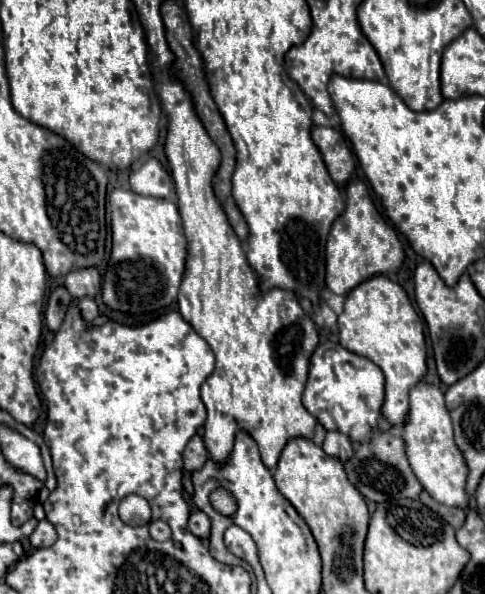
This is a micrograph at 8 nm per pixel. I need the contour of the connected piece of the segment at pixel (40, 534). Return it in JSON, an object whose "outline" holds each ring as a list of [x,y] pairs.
{"outline":[[[42,520],[42,522],[38,522],[38,526],[36,526],[36,530],[32,532],[32,536],[30,536],[30,542],[32,542],[32,546],[36,546],[36,548],[46,548],[46,546],[52,546],[54,542],[56,542],[56,530],[54,530],[54,526],[48,522],[48,520]]]}

